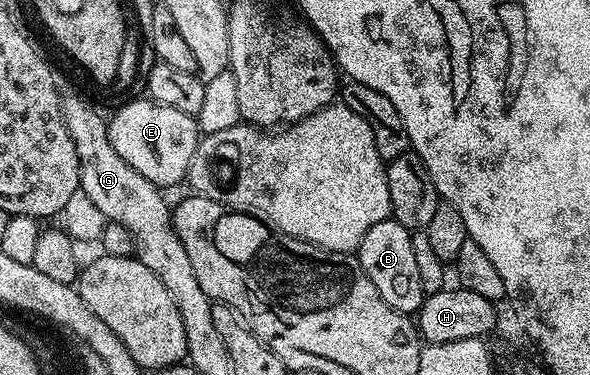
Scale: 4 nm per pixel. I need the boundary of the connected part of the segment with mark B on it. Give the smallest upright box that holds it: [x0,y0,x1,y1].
[358,218,426,316]

